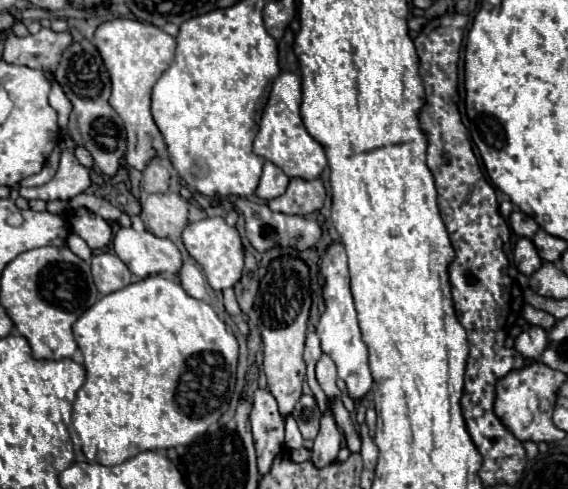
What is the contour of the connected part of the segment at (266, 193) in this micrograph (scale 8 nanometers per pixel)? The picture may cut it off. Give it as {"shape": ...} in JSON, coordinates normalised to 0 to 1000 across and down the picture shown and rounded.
{"shape":[[[468,329],[461,362],[458,362],[458,374],[454,374],[454,387],[451,387],[451,399],[458,407],[465,407],[465,411],[486,407],[486,403],[500,399],[504,382],[507,382],[507,370],[511,366],[500,358],[500,350],[493,342],[486,342],[482,333]]]}

